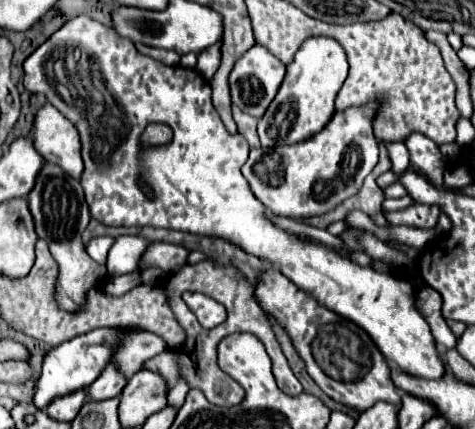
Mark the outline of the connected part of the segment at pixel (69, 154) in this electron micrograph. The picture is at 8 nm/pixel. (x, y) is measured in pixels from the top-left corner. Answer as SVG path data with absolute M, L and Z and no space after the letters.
M43 105L33 121L35 149L49 163L57 163L71 177L79 179L83 173L79 133L69 119L65 119L53 105Z

